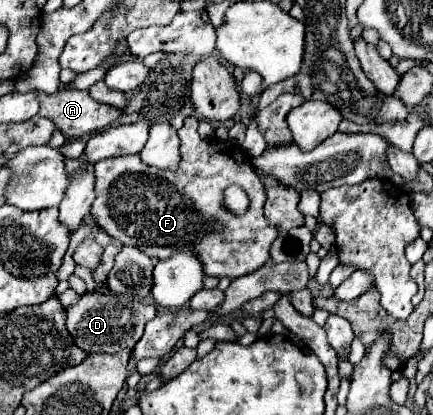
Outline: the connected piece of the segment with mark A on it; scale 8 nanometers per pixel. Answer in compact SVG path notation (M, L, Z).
M62 88L56 94L40 92L40 114L44 118L52 120L56 124L56 128L66 138L76 140L76 138L80 138L84 134L90 134L94 130L102 130L102 128L110 126L120 116L120 110L114 108L114 106L100 104L100 102L92 100L90 94L88 94L88 90L68 90L68 88Z

